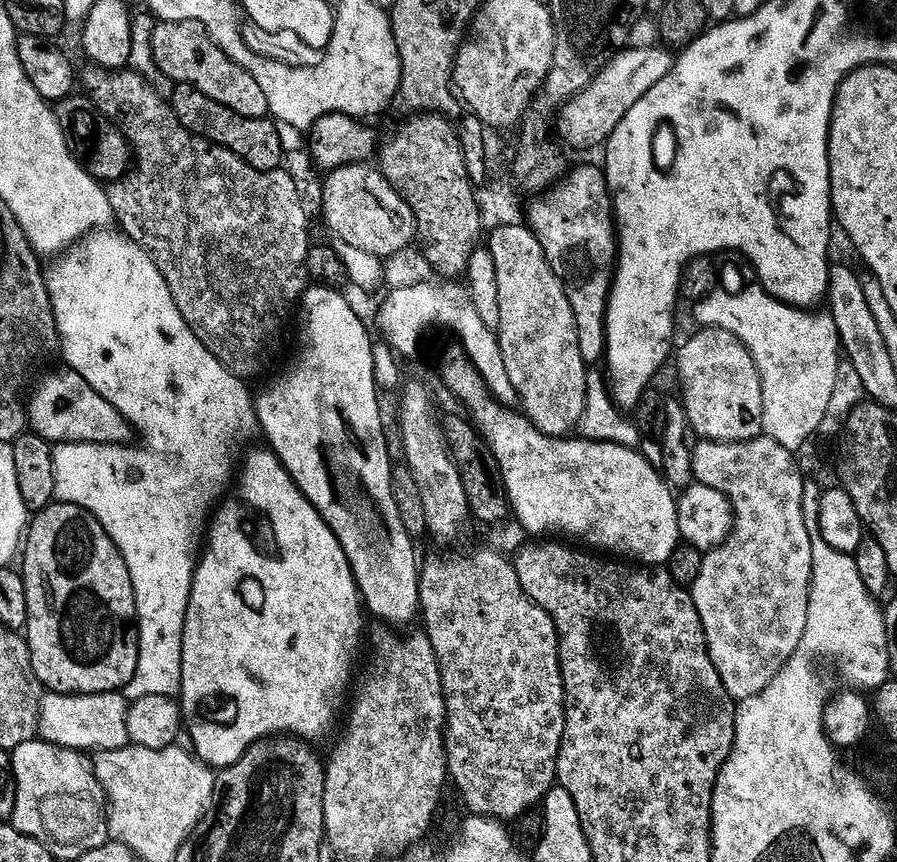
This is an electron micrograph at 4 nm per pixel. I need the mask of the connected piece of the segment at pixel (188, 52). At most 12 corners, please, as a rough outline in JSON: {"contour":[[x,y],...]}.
{"contour":[[166,20],[152,60],[173,85],[263,121],[266,93],[202,22]]}

